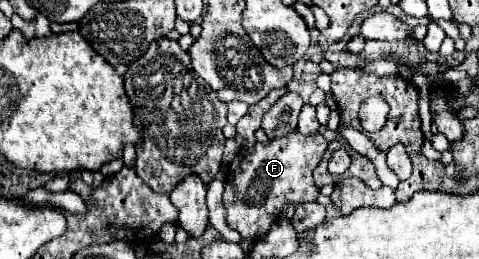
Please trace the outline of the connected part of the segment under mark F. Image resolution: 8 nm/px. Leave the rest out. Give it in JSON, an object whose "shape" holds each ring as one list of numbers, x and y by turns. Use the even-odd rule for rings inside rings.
{"shape":[[299,130,283,138,273,138,267,144,257,142,251,148,243,148,229,166,223,192,229,228,237,230,247,240,261,240,269,234,271,224,279,218,287,202,299,204,317,200,319,188,313,182,313,170,321,162,325,150,327,140,321,134,305,136]]}

